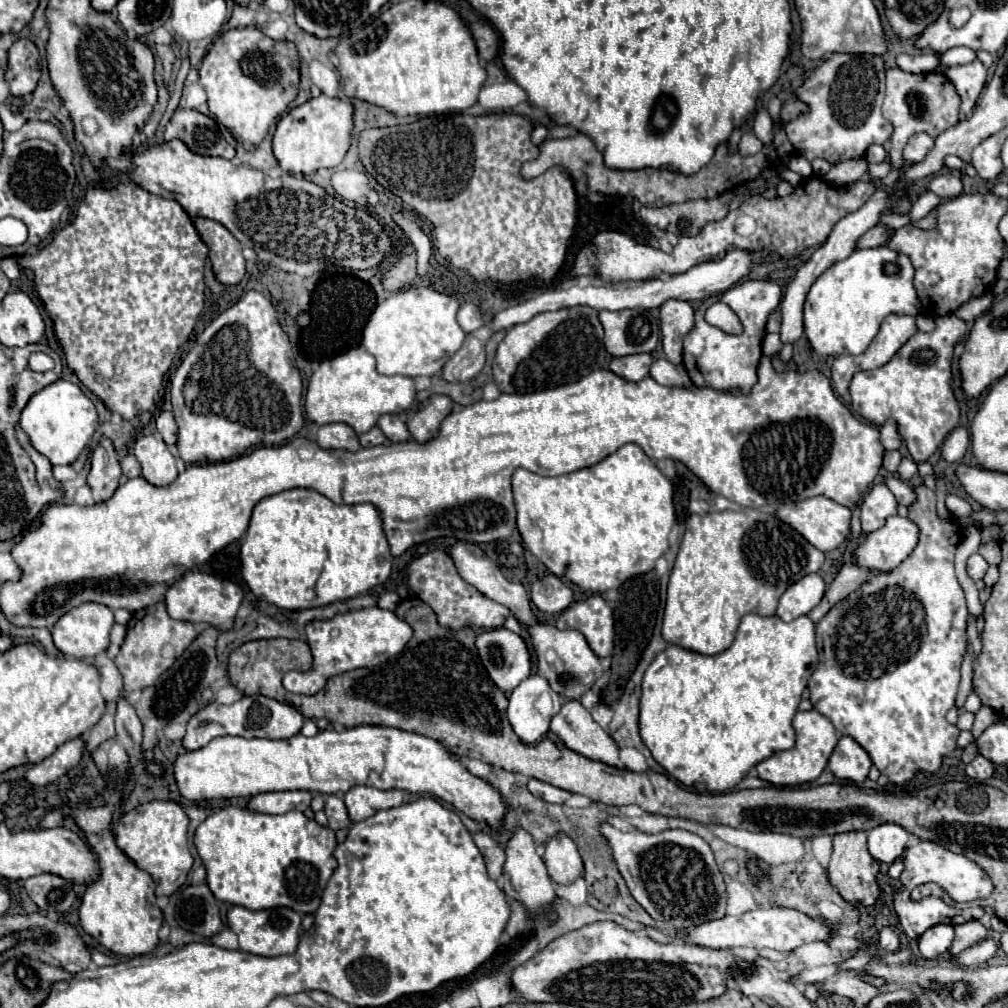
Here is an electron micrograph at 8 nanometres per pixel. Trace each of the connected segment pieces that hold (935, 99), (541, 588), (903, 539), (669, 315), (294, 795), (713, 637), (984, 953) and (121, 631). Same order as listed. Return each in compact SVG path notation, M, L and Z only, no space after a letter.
M893 67L887 71L887 91L883 101L883 117L891 121L893 135L891 135L891 173L883 179L883 187L891 189L893 183L903 173L905 161L903 161L903 147L907 141L917 133L927 133L933 139L947 131L949 127L955 127L959 117L959 105L961 99L955 91L955 85L943 75L943 73L907 73L899 67Z
M547 575L545 579L533 583L531 601L539 611L549 615L559 615L573 603L573 589L567 587L559 577Z
M893 515L881 529L869 533L865 537L865 543L857 547L857 565L887 573L911 555L917 541L919 527L907 517Z
M669 299L661 305L661 333L663 333L663 351L667 359L675 365L683 363L683 337L693 329L693 309L687 301Z
M279 791L261 793L249 799L249 809L269 815L281 815L287 811L305 811L313 799L311 791Z
M769 509L711 511L705 515L691 515L685 525L687 531L667 589L663 639L683 645L685 649L695 649L697 653L721 653L727 649L735 639L741 617L747 613L759 613L763 617L775 615L777 601L785 589L807 573L817 573L825 561L825 555L819 549Z
M987 937L981 943L961 951L957 957L953 957L953 961L957 961L959 965L965 965L965 967L973 967L973 965L987 963L991 957L995 957L997 951L999 951L999 943L993 937Z
M115 623L113 629L111 629L111 645L109 645L109 649L107 649L107 657L109 657L109 659L113 659L113 657L119 653L123 639L125 639L125 627Z

